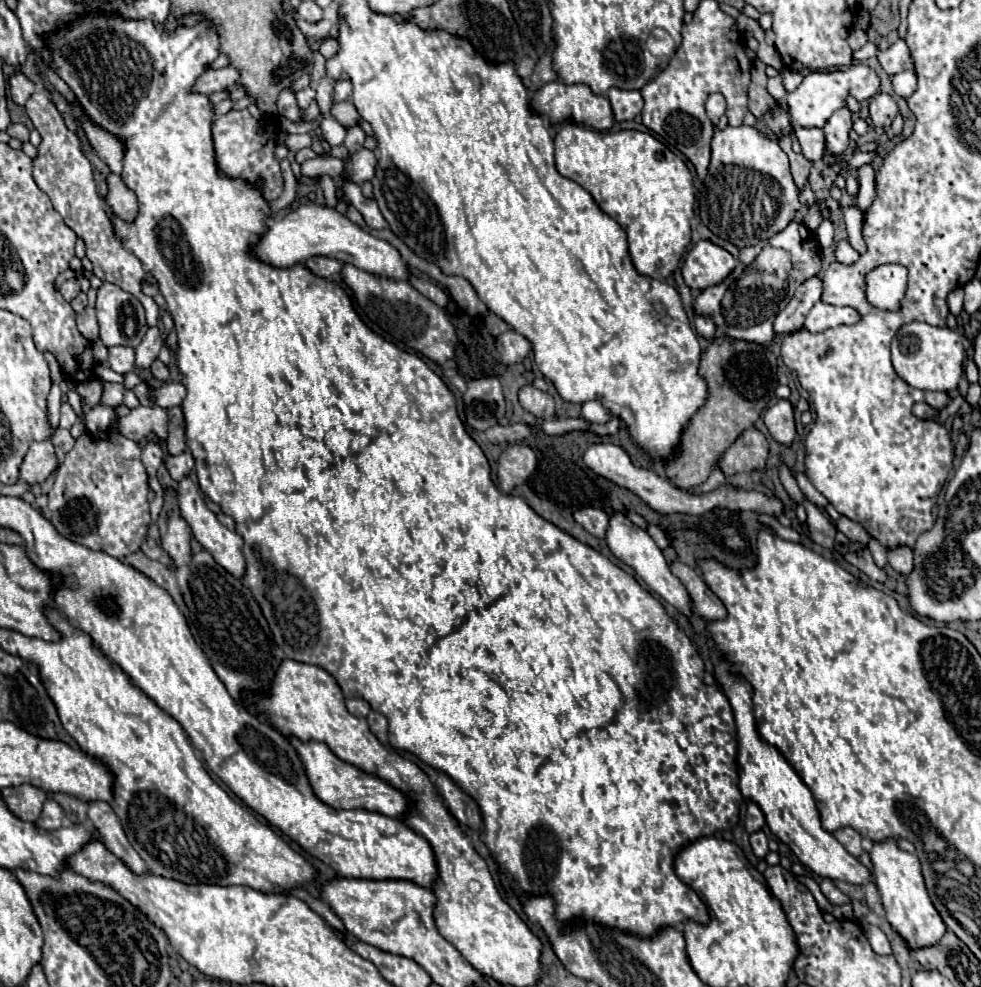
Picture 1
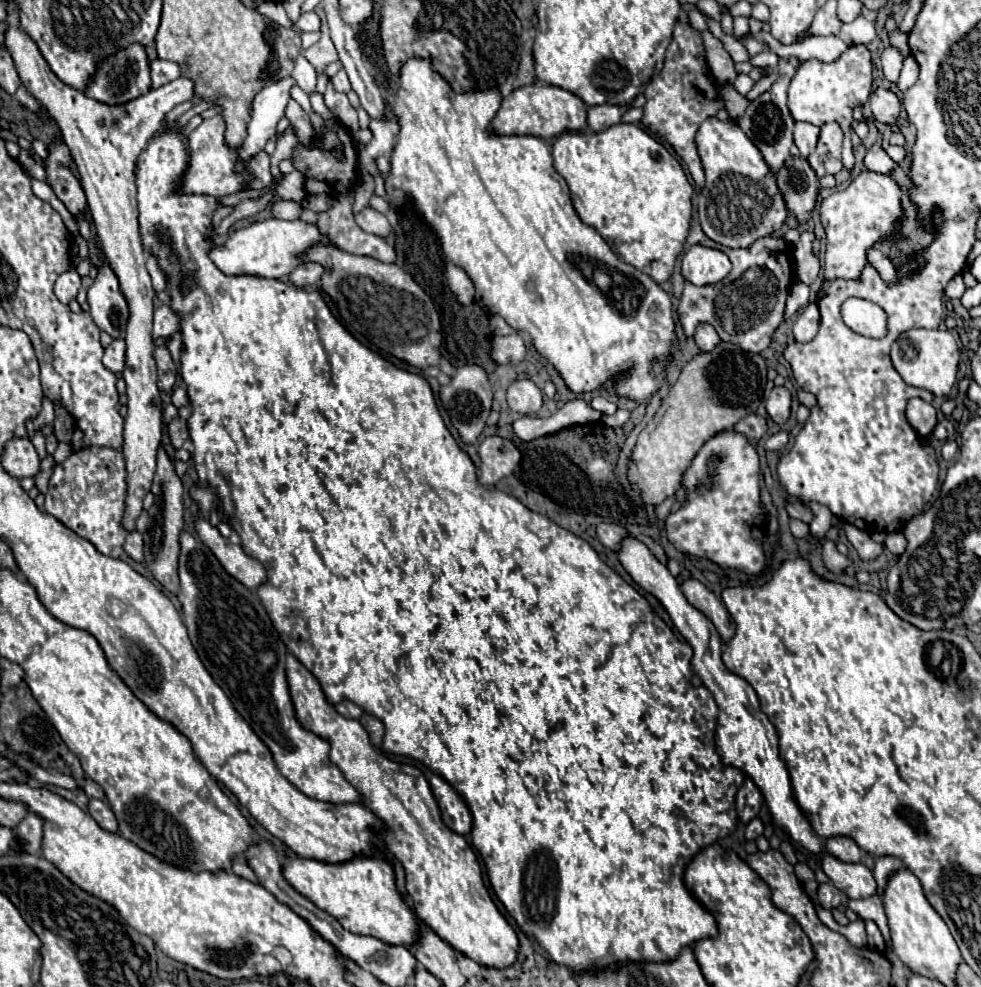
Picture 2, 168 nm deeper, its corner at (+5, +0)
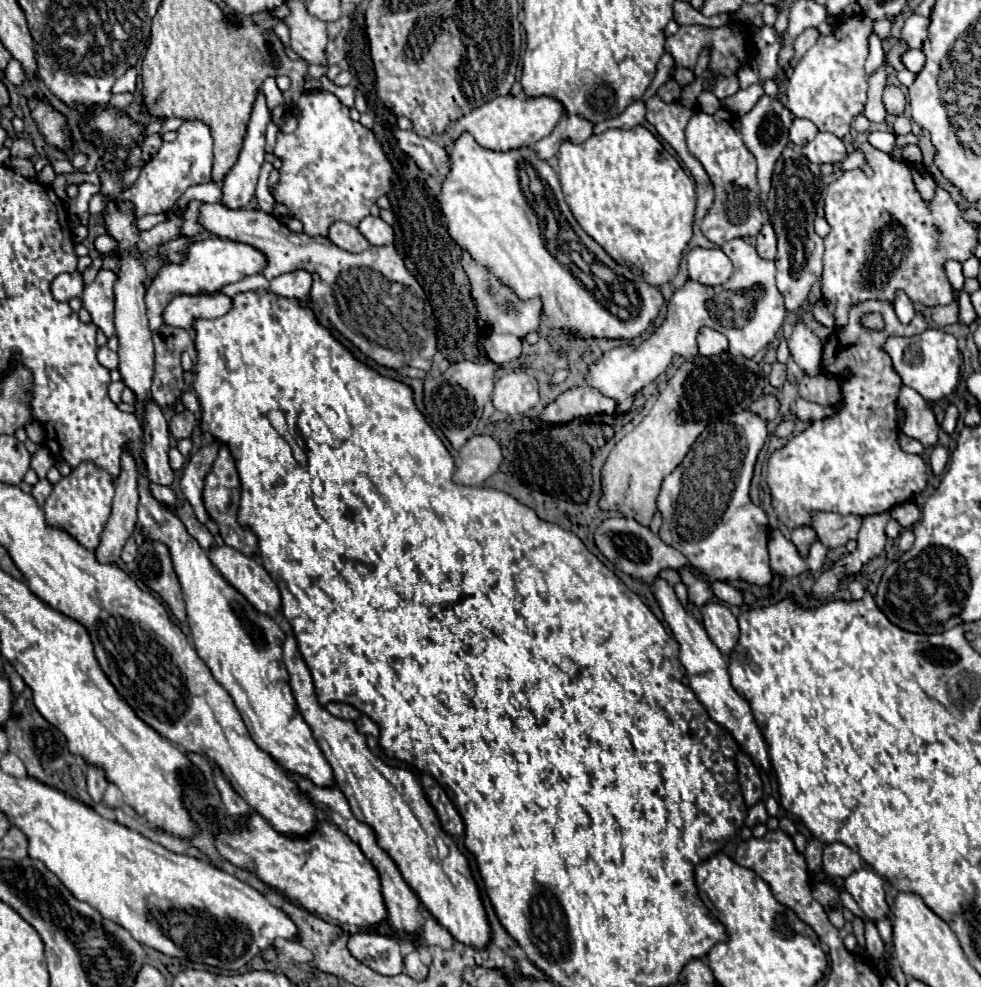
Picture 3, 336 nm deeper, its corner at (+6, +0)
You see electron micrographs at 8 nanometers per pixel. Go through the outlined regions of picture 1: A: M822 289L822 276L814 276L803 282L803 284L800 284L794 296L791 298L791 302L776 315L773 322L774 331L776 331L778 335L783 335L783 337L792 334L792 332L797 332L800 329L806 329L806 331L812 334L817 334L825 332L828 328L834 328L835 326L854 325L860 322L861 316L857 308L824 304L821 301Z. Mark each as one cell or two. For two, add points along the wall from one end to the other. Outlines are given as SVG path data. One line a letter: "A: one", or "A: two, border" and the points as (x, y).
A: two, border (820, 301), (807, 312), (802, 325), (803, 328)

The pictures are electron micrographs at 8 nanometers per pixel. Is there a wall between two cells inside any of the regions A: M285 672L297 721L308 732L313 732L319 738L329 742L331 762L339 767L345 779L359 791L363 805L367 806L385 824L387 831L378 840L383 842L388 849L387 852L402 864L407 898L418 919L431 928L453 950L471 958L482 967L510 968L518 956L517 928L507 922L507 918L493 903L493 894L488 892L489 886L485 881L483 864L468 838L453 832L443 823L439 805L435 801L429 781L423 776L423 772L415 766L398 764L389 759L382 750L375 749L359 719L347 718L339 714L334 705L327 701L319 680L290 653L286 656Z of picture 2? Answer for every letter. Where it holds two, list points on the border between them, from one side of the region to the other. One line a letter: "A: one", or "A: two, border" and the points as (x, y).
A: one

